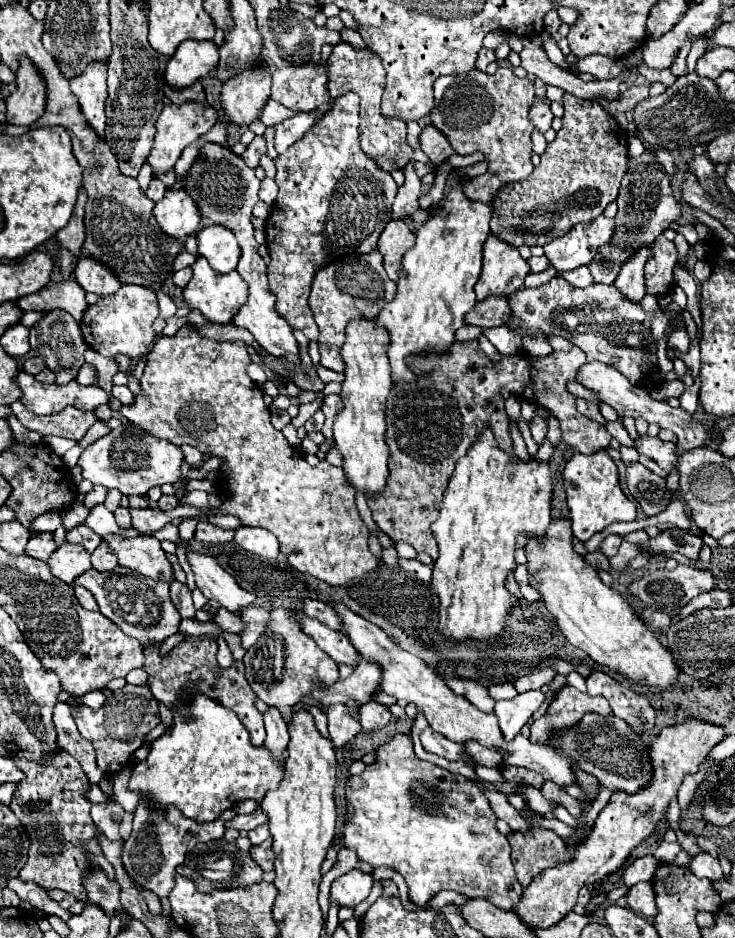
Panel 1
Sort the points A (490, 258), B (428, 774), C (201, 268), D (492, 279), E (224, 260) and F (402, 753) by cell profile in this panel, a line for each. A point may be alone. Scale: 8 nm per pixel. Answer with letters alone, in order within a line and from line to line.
A D
B F
C
E

